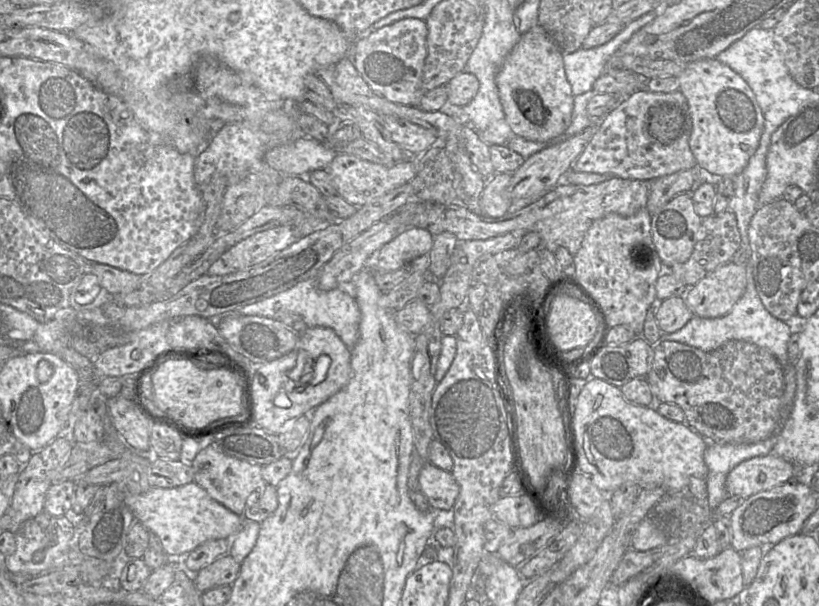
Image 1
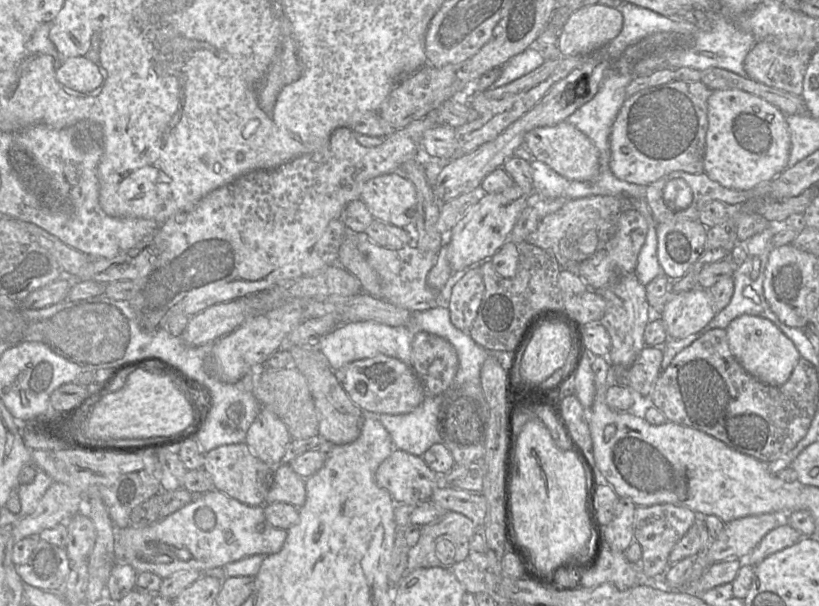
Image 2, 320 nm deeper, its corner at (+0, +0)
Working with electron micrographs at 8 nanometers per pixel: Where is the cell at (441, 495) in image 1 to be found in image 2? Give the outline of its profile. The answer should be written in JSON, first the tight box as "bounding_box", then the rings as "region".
{"bounding_box":[375,448,437,504],"region":[[[394,448],[392,453],[379,465],[375,472],[378,486],[387,490],[396,504],[416,504],[431,500],[437,488],[437,473],[431,470],[421,456]]]}

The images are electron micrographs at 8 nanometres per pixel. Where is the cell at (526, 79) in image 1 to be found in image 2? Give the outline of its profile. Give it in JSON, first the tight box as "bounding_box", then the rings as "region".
{"bounding_box":[524,121,600,181],"region":[[[569,121],[554,126],[537,127],[526,133],[524,143],[533,154],[561,176],[575,181],[594,181],[600,171],[599,151],[591,139]]]}

